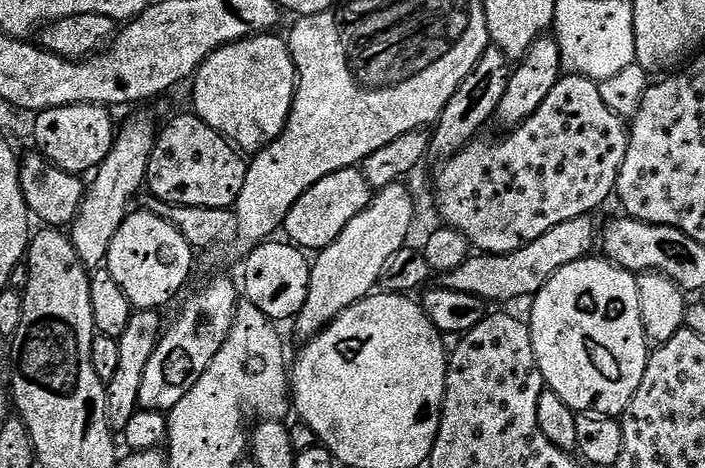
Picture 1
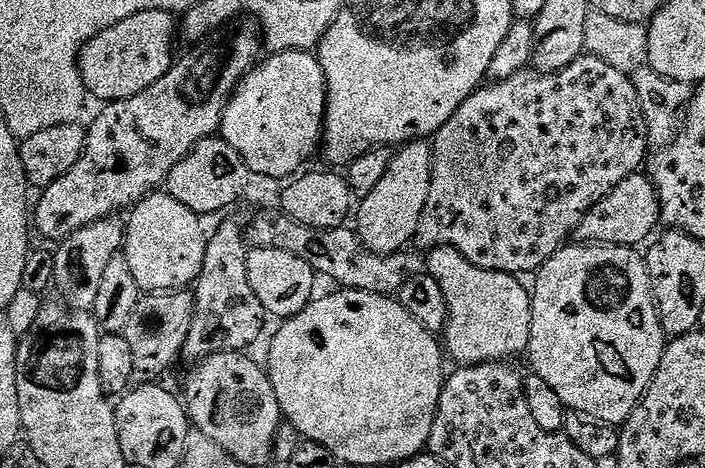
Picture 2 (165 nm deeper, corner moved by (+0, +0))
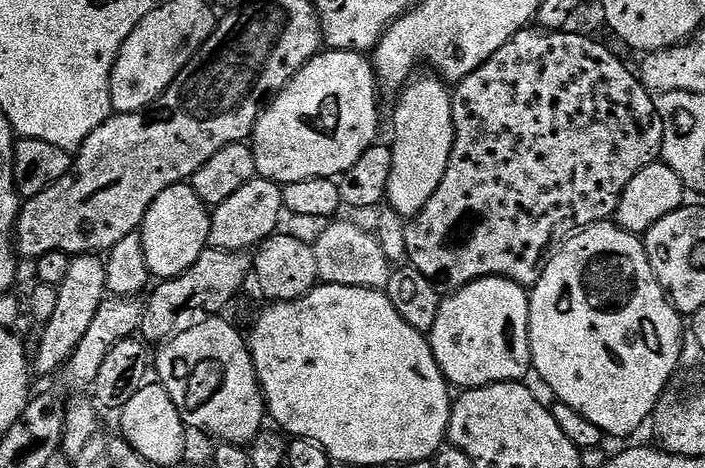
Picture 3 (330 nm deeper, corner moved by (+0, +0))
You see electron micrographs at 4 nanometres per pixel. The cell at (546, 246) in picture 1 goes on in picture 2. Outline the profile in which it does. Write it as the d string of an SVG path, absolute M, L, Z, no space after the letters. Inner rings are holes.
M647 175L627 176L602 202L588 211L586 218L576 227L577 241L617 246L640 246L640 243L660 224L660 199L656 187Z

